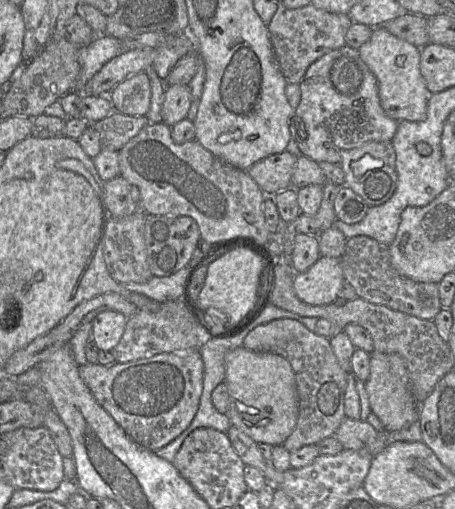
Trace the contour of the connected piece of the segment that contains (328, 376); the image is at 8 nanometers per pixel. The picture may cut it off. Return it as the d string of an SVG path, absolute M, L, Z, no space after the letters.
M276 319L252 329L242 346L255 352L271 352L284 357L295 373L299 398L299 414L294 431L283 446L290 452L333 436L347 418L344 398L347 388L347 372L340 366L330 345L330 338L319 336L293 319Z

